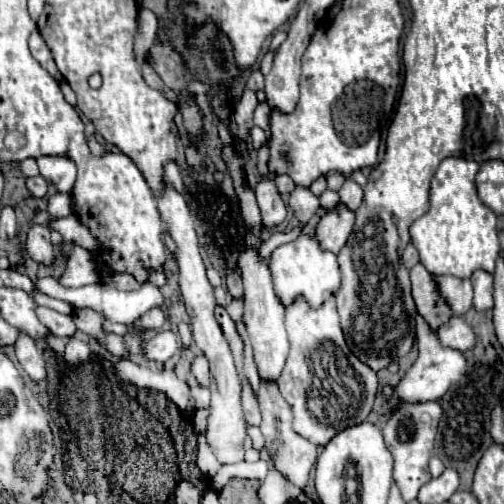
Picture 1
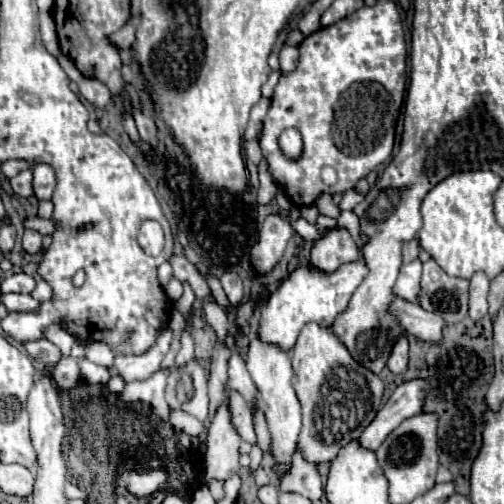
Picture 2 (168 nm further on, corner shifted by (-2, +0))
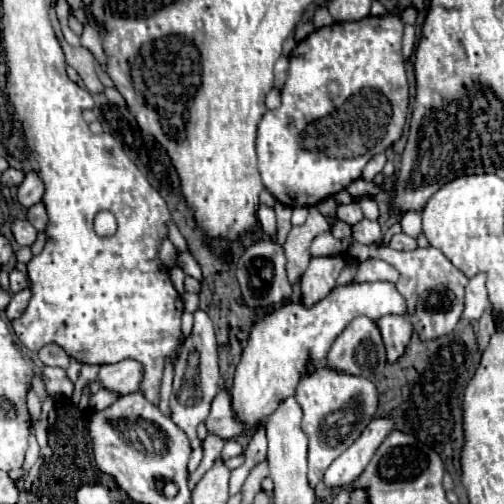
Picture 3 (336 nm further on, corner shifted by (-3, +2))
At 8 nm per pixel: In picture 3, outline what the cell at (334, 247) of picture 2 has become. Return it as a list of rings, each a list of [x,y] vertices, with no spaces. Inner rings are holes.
[[[343,255],[311,257],[307,271],[301,277],[301,299],[305,305],[313,305],[323,299],[337,283],[339,273],[347,265]]]

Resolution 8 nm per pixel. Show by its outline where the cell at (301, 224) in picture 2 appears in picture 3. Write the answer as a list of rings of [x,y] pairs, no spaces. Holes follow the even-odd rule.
[[[353,239],[341,241],[344,251],[359,261],[369,258],[379,258],[391,263],[399,271],[397,289],[407,301],[407,319],[421,335],[423,341],[447,335],[455,329],[463,315],[463,295],[467,277],[453,267],[453,263],[435,247],[415,249],[415,251],[395,251],[391,247],[376,247],[375,245],[361,245]]]

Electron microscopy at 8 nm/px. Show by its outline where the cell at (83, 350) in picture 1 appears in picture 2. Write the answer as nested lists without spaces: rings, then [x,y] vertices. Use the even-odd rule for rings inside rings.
[[[80,343],[74,345],[74,351],[70,357],[62,357],[60,363],[52,369],[52,381],[58,389],[72,389],[80,381],[80,369],[78,359],[84,355],[84,347]]]

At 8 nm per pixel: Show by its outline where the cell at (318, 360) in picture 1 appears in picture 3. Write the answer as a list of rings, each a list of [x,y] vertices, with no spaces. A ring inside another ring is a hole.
[[[321,365],[309,375],[303,375],[299,379],[295,399],[299,401],[303,409],[303,433],[309,439],[309,471],[307,479],[311,487],[317,487],[317,483],[323,479],[323,473],[327,467],[349,447],[355,443],[355,439],[363,433],[367,423],[373,419],[377,405],[379,405],[379,391],[373,381],[359,375],[345,375],[337,369],[331,369],[327,365]],[[341,411],[345,423],[325,423],[327,417]]]

